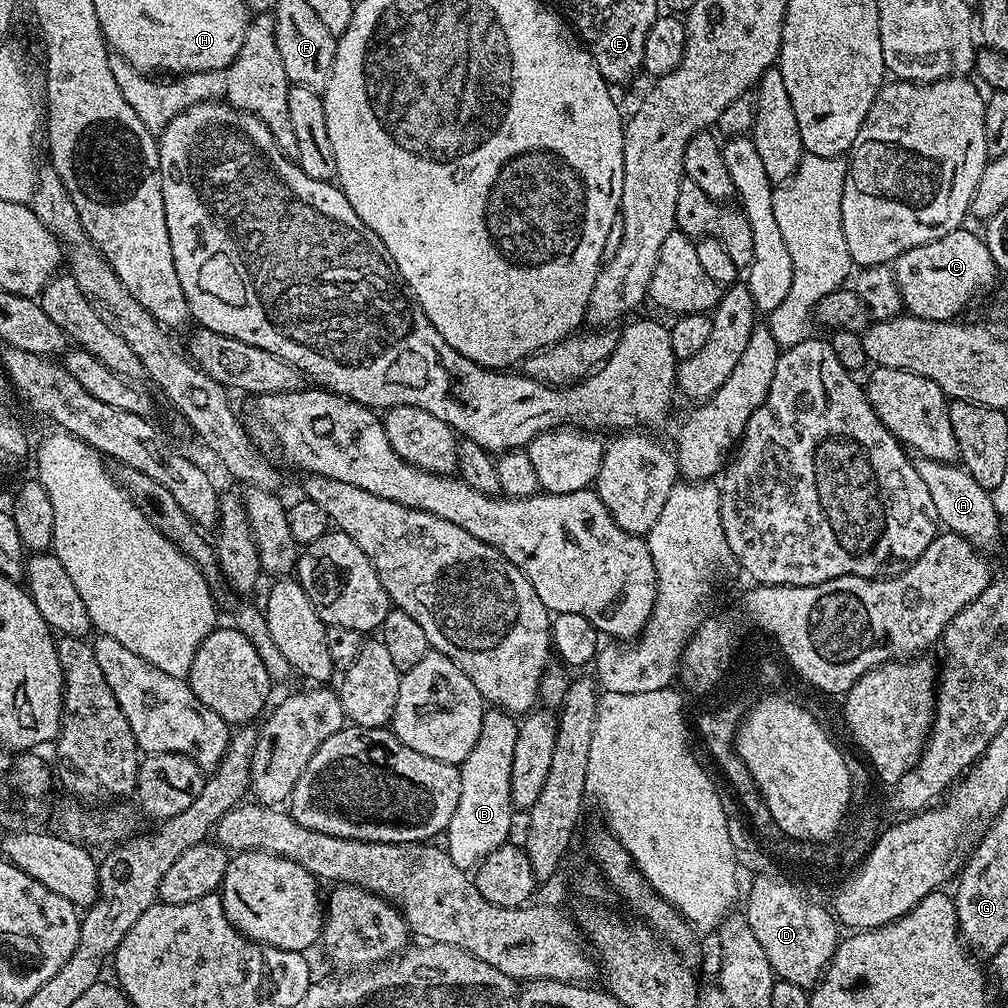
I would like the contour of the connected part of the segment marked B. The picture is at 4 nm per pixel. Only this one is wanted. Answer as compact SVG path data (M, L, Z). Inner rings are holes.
M503 710L485 711L478 742L470 754L458 765L462 790L458 794L458 806L454 818L446 829L446 850L459 868L475 869L489 854L509 843L512 832L512 795L510 794L510 770L514 766L514 742L518 742L520 725L515 715Z

